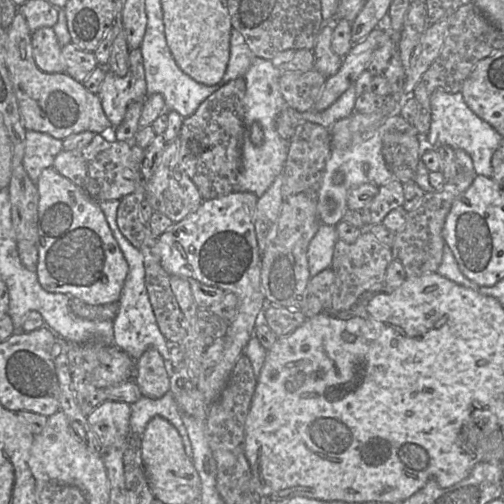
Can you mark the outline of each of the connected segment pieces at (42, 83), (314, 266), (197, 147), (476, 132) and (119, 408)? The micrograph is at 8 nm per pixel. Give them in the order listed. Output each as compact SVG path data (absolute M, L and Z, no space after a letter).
M16 14L6 29L6 67L17 98L21 121L27 131L37 131L63 140L73 134L90 131L113 135L100 98L63 72L46 73L40 70L33 57L31 30L26 19Z
M321 224L307 250L311 277L330 268L335 243L339 240L335 226Z
M242 78L233 79L220 86L199 105L194 114L183 120L177 138L179 168L193 181L204 200L234 192L242 162L245 90Z
M436 89L430 99L431 124L428 132L420 135L421 154L426 147L438 149L450 146L467 152L473 162L475 174L492 178L491 160L503 137L486 121L477 116L466 104L462 94Z
M105 400L87 415L87 421L102 448L106 449L131 436L130 416L130 404Z

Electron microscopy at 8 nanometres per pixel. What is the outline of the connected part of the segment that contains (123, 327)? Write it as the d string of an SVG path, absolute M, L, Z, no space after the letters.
M120 230L112 232L129 267L124 287L118 300L118 312L112 321L114 331L113 344L125 351L133 360L137 360L150 348L156 349L165 360L169 360L168 341L159 330L145 286L144 255L121 234Z

